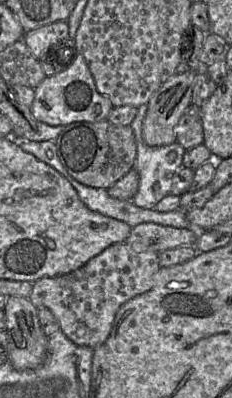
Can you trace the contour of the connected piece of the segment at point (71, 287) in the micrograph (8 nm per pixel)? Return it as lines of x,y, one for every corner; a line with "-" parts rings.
125,242
115,243
70,273
36,280
28,299
36,308
48,308
73,343
96,348
108,339
120,306
148,291
160,267
158,253
135,251

